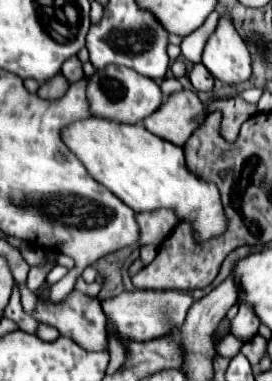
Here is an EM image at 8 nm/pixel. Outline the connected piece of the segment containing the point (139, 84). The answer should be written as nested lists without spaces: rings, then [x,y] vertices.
[[[109,64],[87,78],[87,100],[89,100],[89,110],[93,116],[111,118],[125,124],[137,124],[161,106],[163,92],[153,80],[133,72],[131,68]]]

